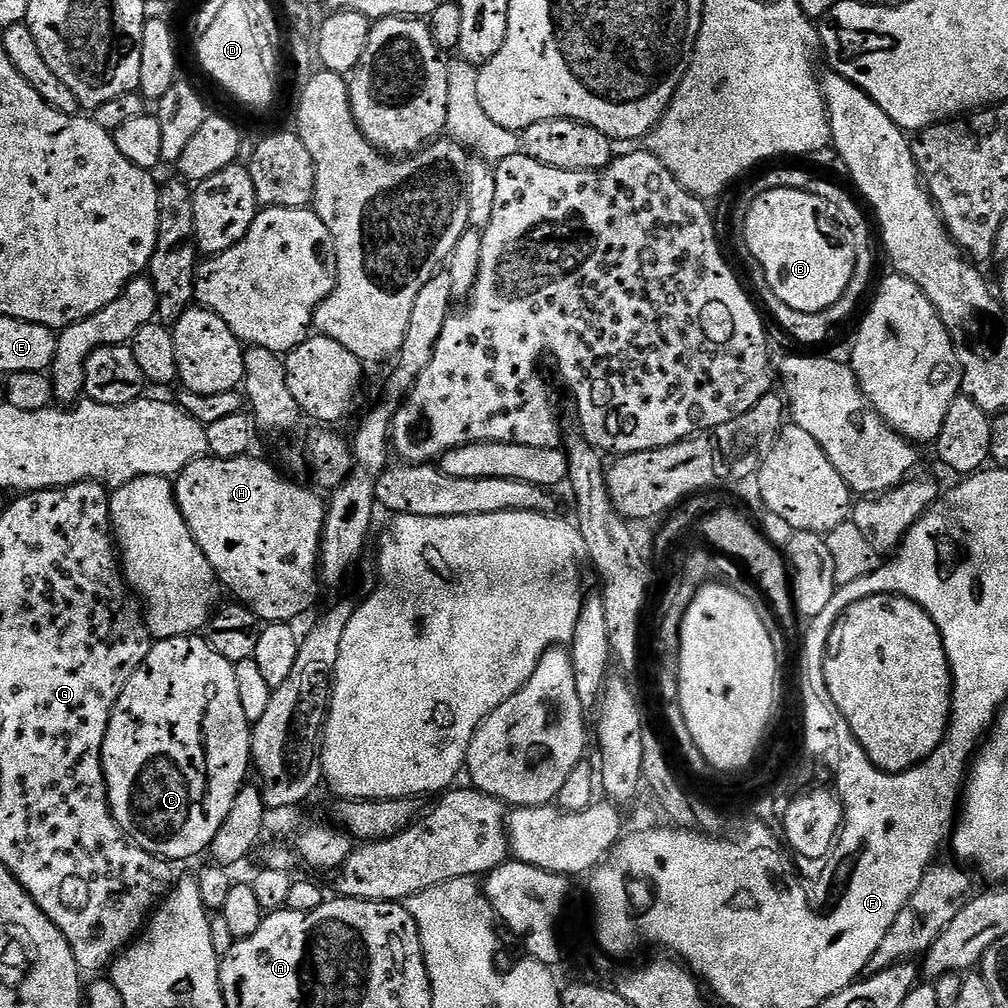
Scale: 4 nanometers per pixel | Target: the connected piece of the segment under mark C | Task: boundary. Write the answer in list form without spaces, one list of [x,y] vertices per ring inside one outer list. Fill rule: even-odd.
[[[200,634],[155,641],[150,654],[146,654],[146,662],[142,662],[142,666],[138,666],[138,670],[134,670],[130,682],[126,682],[126,690],[122,690],[122,694],[110,714],[106,738],[102,742],[102,766],[108,791],[108,805],[112,811],[112,817],[118,822],[124,835],[142,850],[169,862],[192,860],[195,856],[202,855],[203,852],[205,855],[206,850],[211,849],[214,834],[218,834],[222,822],[226,822],[226,814],[230,814],[230,806],[234,806],[234,798],[238,798],[240,791],[245,788],[247,780],[244,779],[247,778],[248,772],[250,776],[252,730],[253,725],[249,724],[246,714],[242,710],[242,701],[238,698],[236,665],[230,663],[226,658],[222,658],[222,654],[218,654],[218,650],[211,648],[207,639]]]

